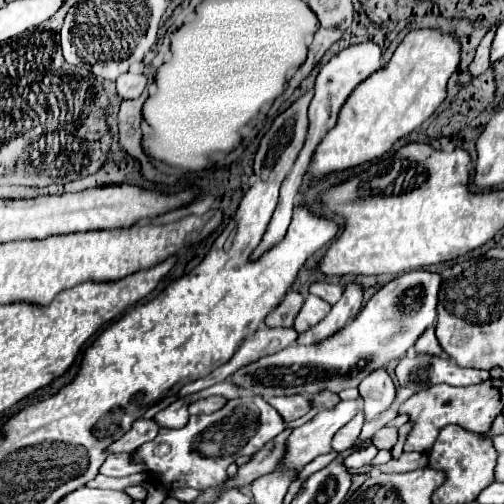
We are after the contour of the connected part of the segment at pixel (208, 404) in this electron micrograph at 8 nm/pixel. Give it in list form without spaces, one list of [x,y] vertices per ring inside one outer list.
[[[208,397],[208,399],[198,399],[194,403],[188,405],[188,413],[190,415],[202,415],[202,413],[212,413],[218,411],[218,407],[222,407],[226,403],[224,397]]]

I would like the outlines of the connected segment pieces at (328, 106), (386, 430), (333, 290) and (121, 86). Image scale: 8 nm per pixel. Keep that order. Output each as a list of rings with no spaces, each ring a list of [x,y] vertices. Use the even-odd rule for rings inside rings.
[[[366,41],[366,43],[358,43],[358,45],[350,45],[346,49],[342,49],[340,53],[336,53],[318,73],[316,77],[316,93],[314,93],[314,99],[310,103],[310,127],[308,127],[308,137],[306,137],[306,143],[304,143],[304,149],[300,151],[298,155],[298,161],[294,165],[304,169],[306,173],[306,167],[310,165],[310,159],[312,159],[312,153],[314,153],[314,147],[322,141],[322,135],[326,135],[326,131],[330,131],[330,127],[334,127],[336,123],[336,117],[338,117],[338,111],[342,107],[342,103],[346,101],[346,97],[354,91],[354,87],[364,79],[368,77],[370,73],[374,73],[376,69],[381,69],[382,49],[372,43],[372,41]]]
[[[383,427],[373,437],[373,445],[381,450],[391,450],[398,440],[398,430],[394,427]]]
[[[312,283],[310,293],[324,299],[324,301],[328,301],[330,305],[334,305],[342,297],[342,287],[332,285],[332,283]]]
[[[122,73],[116,79],[116,91],[122,99],[136,99],[146,87],[144,73]]]

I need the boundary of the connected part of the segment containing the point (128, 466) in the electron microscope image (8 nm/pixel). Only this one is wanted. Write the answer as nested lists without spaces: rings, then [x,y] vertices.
[[[118,453],[118,455],[108,455],[108,459],[102,463],[100,473],[108,477],[126,477],[132,473],[142,473],[144,467],[132,463],[128,453]]]

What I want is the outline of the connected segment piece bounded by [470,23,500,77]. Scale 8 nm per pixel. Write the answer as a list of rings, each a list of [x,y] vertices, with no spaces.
[[[496,23],[496,25],[490,27],[490,31],[484,35],[484,39],[480,41],[480,45],[478,45],[478,49],[476,49],[476,57],[474,57],[474,61],[470,63],[470,73],[472,73],[474,77],[482,75],[482,73],[490,67],[490,63],[492,63],[492,61],[490,61],[490,45],[492,45],[492,41],[494,41],[494,35],[496,35],[498,25],[500,25],[500,23]]]

